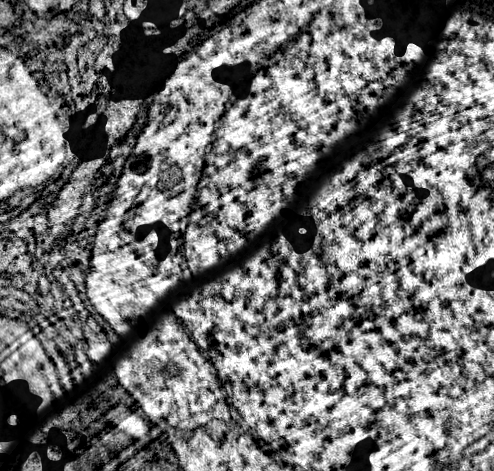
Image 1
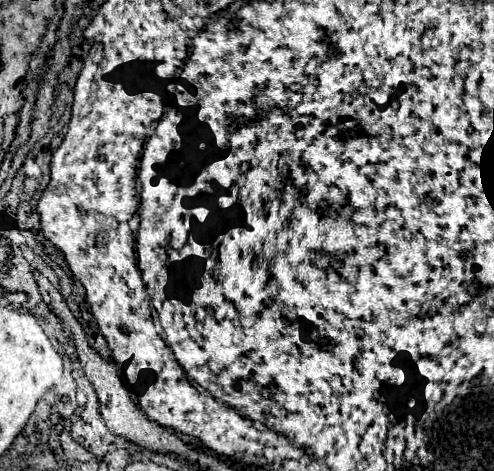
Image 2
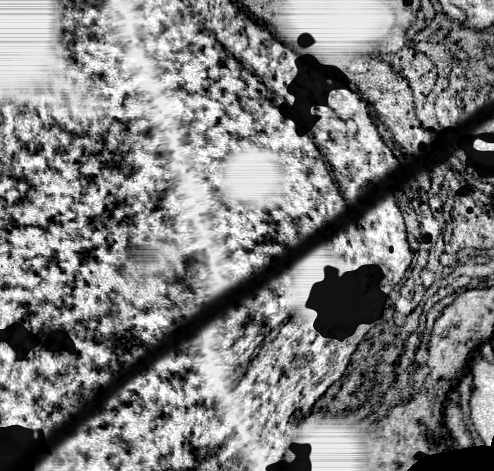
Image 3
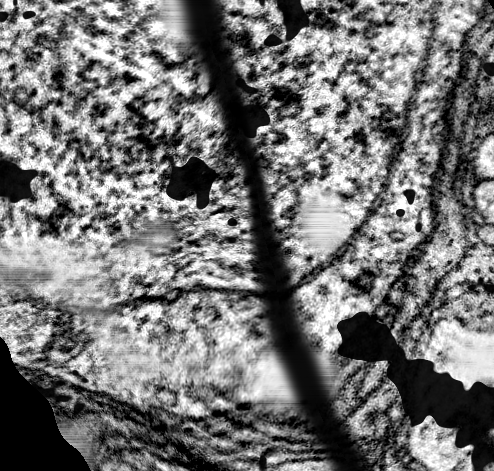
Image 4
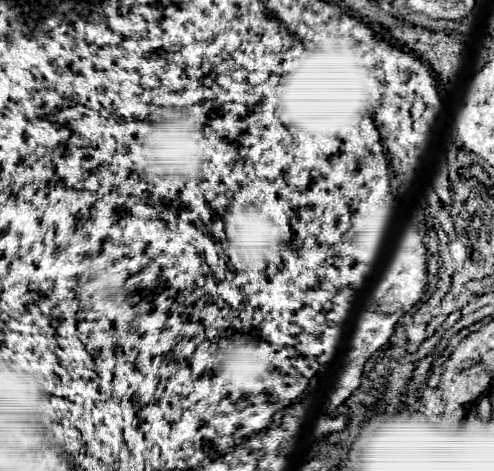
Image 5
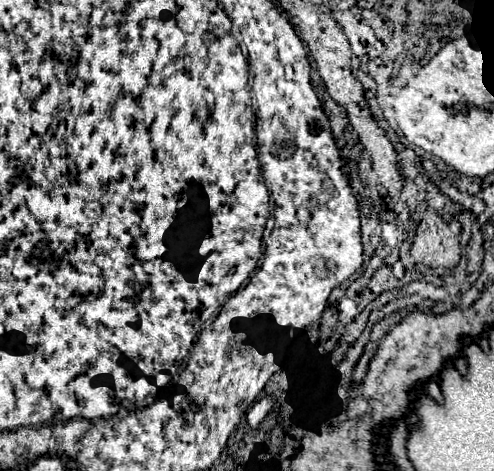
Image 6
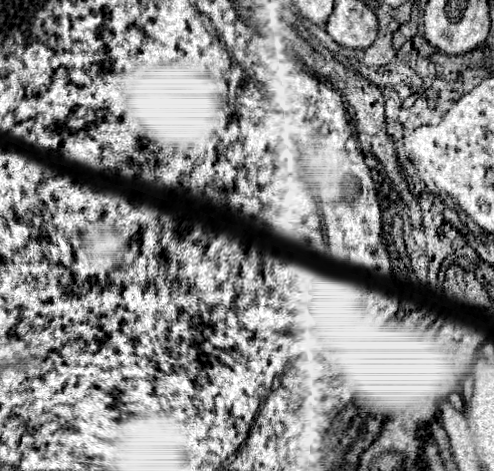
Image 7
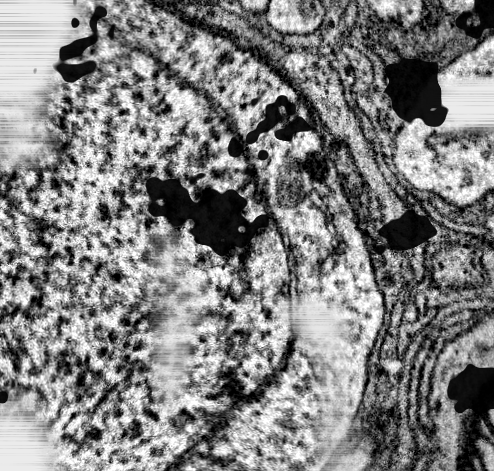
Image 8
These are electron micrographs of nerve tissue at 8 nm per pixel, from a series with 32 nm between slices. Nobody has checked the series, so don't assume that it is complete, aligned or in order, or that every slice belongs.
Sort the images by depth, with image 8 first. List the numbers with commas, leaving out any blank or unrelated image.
8, 1, 6, 3, 5, 2, 4, 7

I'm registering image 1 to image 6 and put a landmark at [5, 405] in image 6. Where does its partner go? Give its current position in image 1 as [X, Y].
[397, 468]

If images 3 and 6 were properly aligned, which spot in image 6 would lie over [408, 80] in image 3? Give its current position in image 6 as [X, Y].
[347, 40]

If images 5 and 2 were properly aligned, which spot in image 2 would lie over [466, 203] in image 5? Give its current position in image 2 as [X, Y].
[15, 274]

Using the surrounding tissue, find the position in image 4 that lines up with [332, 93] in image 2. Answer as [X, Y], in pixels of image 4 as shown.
[103, 185]

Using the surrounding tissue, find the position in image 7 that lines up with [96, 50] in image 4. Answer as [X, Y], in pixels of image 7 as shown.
[10, 300]

